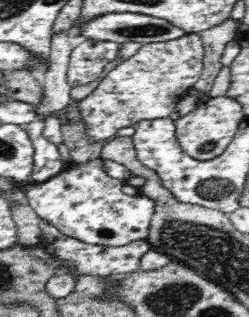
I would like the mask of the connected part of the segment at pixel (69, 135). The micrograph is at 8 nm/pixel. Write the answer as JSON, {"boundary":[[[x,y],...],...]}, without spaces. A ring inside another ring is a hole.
{"boundary":[[[72,101],[65,110],[59,110],[52,116],[61,119],[63,142],[69,149],[70,161],[74,165],[101,159],[101,150],[105,140],[93,141],[88,138],[85,122],[81,119],[76,102]]]}

